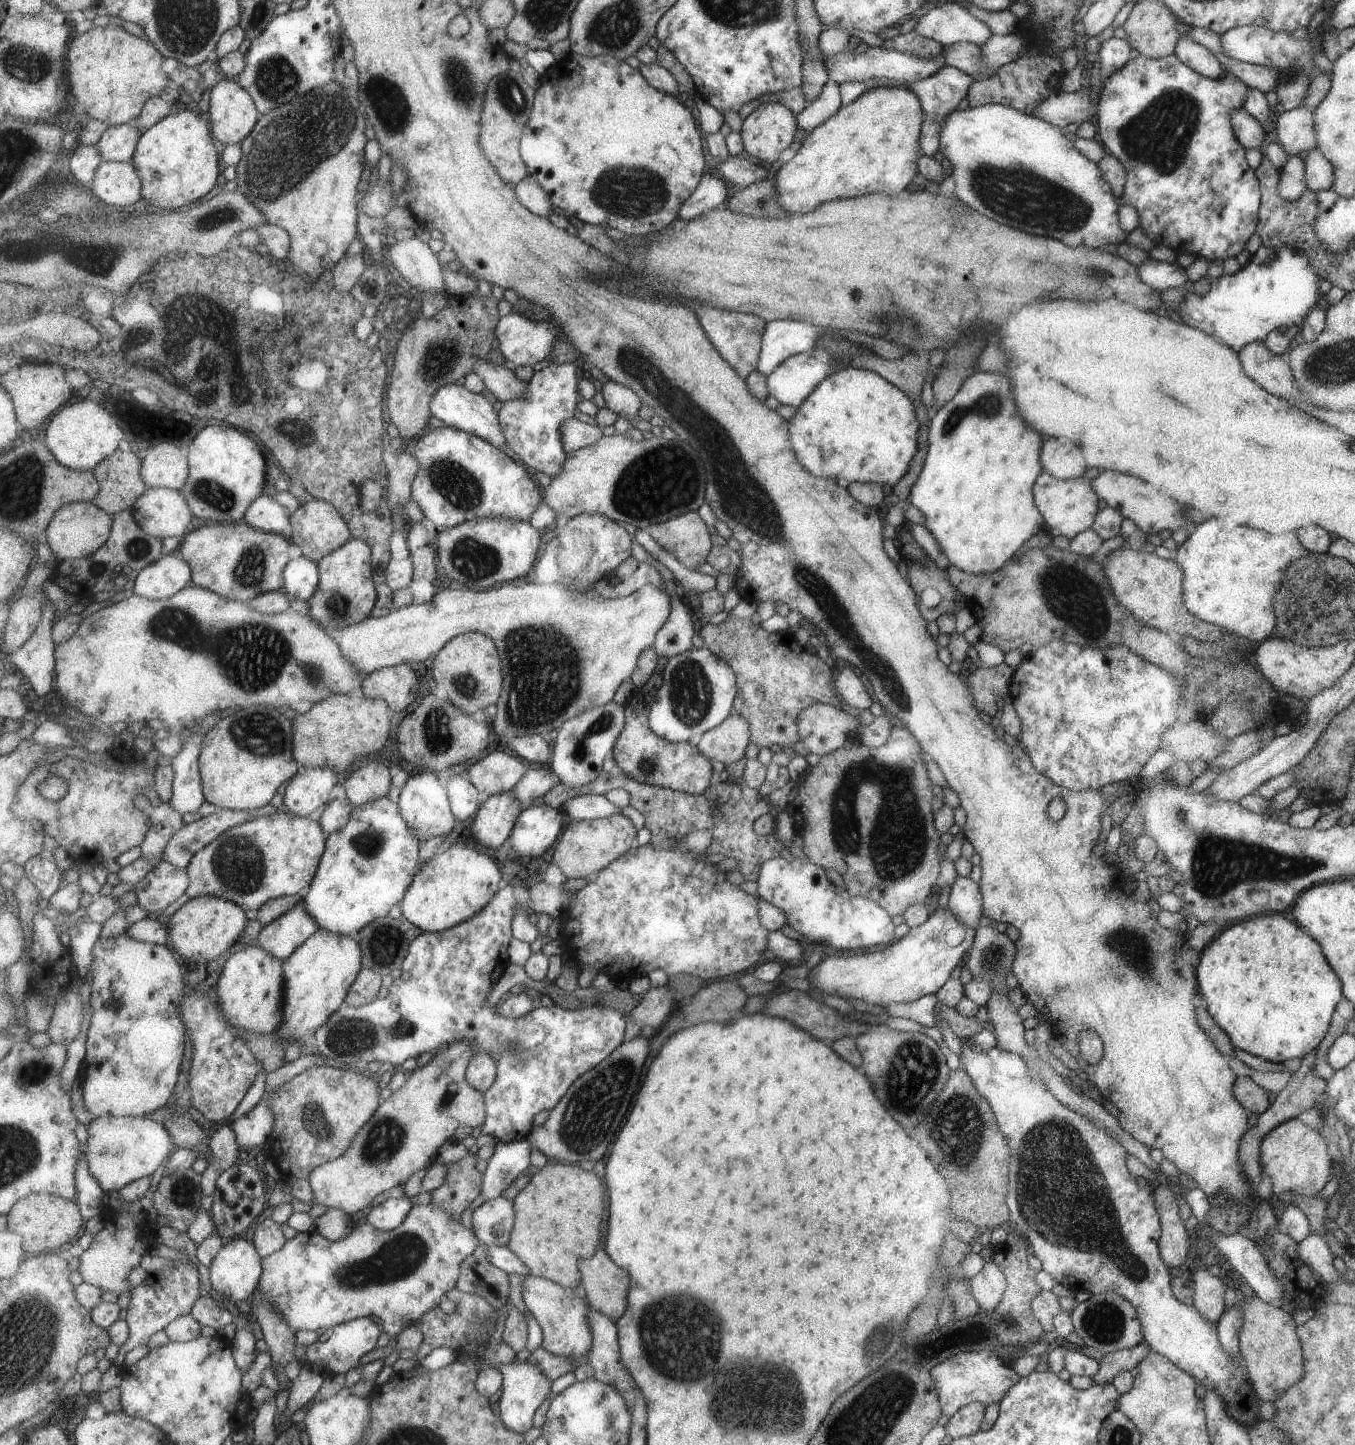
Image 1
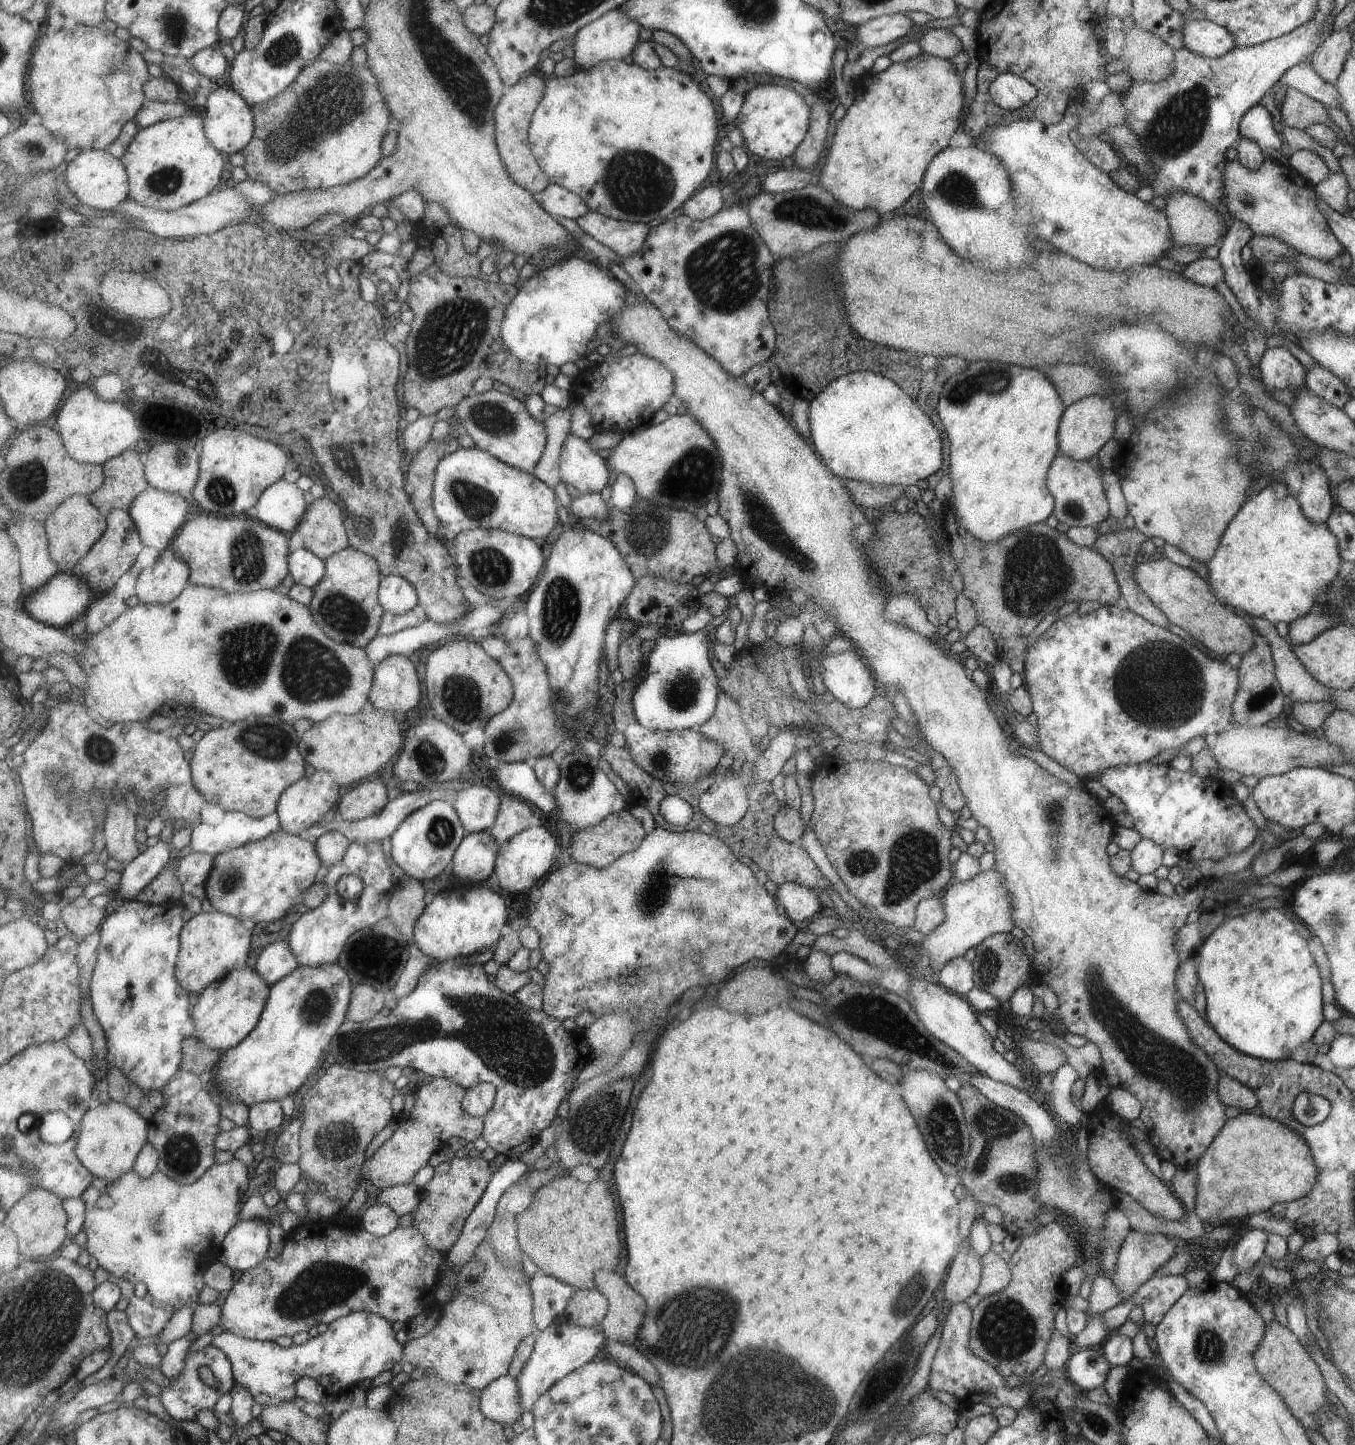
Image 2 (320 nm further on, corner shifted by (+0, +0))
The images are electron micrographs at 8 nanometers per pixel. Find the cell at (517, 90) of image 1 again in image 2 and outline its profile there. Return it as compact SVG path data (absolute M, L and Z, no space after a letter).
M532 71L523 76L515 86L507 88L496 108L496 141L504 163L513 180L534 195L541 194L551 184L550 176L533 154L532 145L529 142L533 115L544 99L547 89L548 83Z

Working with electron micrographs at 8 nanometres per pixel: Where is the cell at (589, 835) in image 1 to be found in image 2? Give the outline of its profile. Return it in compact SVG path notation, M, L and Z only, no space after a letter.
M622 810L621 812L610 814L597 826L592 826L578 832L573 831L569 848L572 857L578 863L593 865L602 869L612 865L624 854L637 850L647 836L643 822L635 818L629 810Z

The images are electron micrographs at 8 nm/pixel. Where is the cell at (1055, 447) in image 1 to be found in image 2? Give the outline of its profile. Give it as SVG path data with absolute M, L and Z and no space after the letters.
M1088 395L1068 404L1057 429L1059 452L1076 461L1087 461L1108 439L1113 438L1116 415L1111 398L1105 396Z

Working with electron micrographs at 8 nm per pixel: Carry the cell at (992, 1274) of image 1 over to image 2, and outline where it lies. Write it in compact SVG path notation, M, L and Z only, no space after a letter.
M987 1251L980 1256L980 1279L975 1293L984 1297L998 1290L1004 1289L1009 1284L1009 1269L998 1254Z

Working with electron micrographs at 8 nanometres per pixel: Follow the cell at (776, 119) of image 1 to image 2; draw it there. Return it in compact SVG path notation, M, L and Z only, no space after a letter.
M751 84L745 92L743 105L735 124L744 137L744 145L750 152L765 160L780 160L793 154L804 140L809 126L809 106L803 97L788 87L777 84Z

